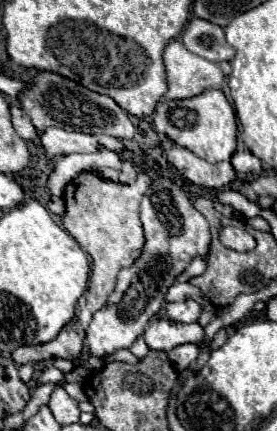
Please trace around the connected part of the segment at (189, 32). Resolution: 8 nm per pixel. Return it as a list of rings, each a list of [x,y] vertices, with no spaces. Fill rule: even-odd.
[[[196,16],[188,22],[182,34],[182,42],[190,52],[210,62],[222,62],[234,58],[234,48],[226,42],[224,30]]]

